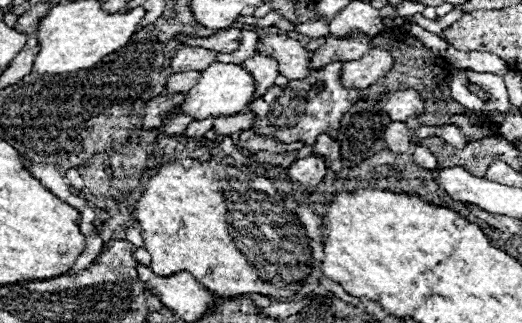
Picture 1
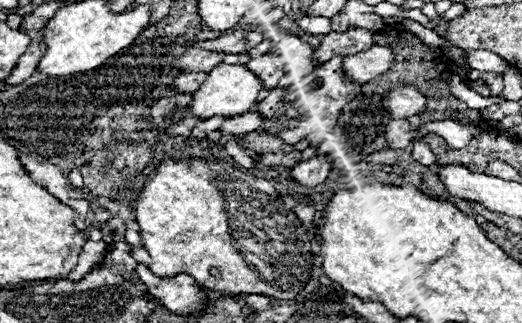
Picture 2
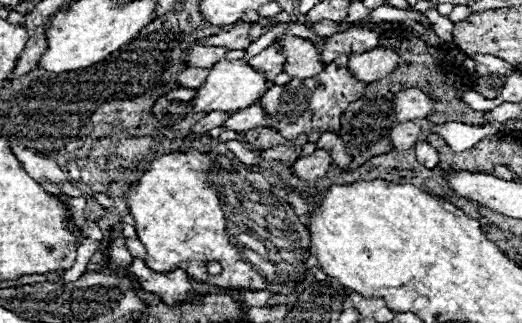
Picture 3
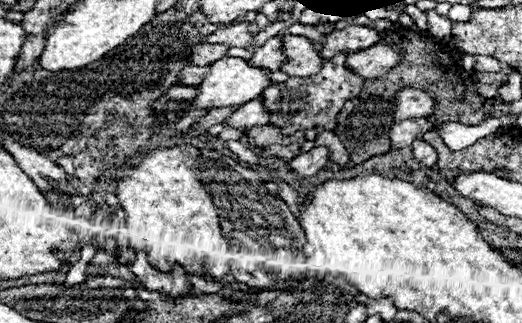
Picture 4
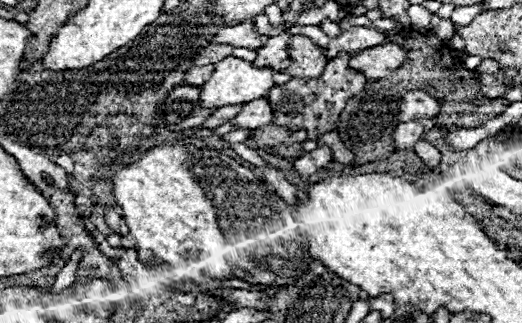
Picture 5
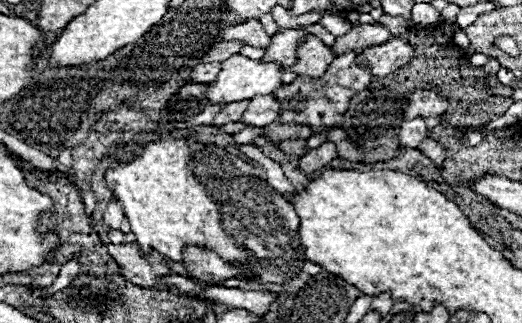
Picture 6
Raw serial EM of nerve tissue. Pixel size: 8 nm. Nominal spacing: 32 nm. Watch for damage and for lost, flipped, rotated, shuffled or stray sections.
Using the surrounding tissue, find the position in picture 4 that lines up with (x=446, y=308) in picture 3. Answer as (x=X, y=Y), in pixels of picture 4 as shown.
(x=450, y=309)

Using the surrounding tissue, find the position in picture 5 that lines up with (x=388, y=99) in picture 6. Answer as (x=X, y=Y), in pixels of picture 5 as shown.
(x=385, y=100)

